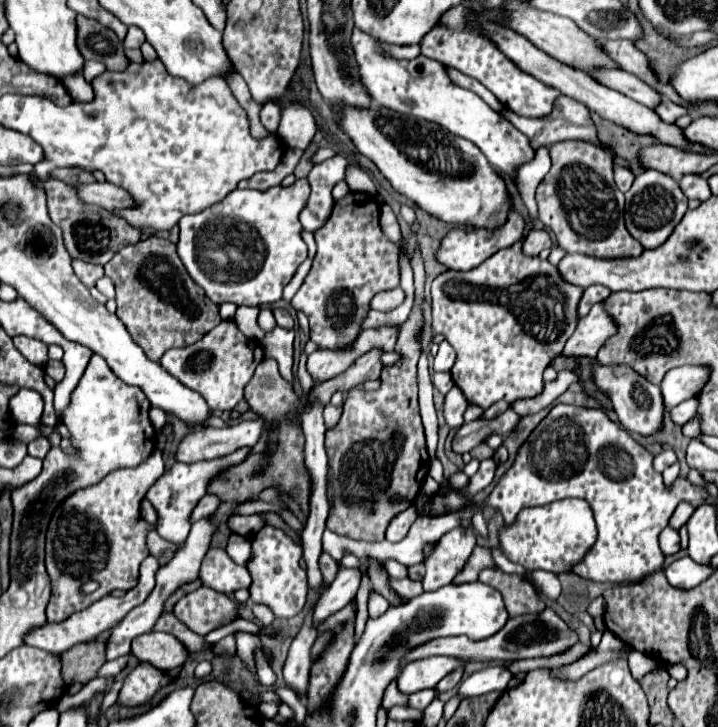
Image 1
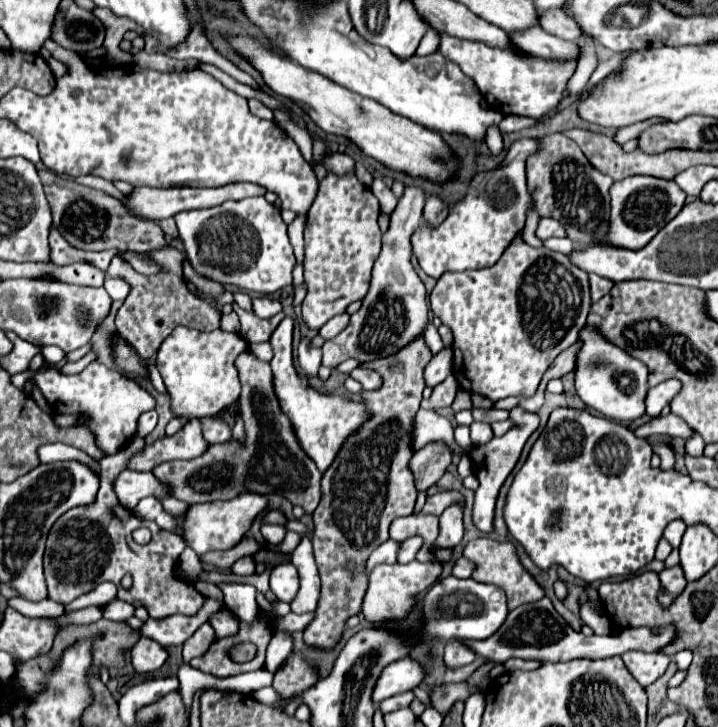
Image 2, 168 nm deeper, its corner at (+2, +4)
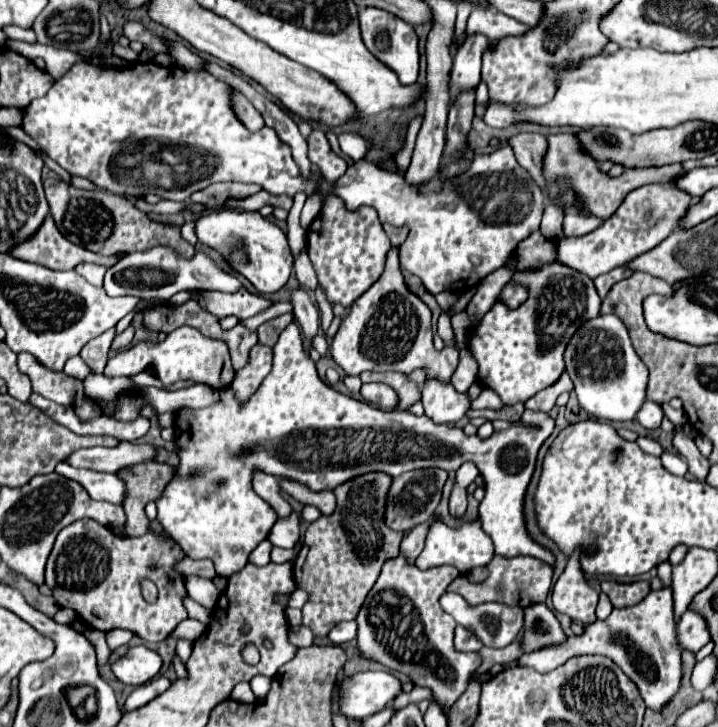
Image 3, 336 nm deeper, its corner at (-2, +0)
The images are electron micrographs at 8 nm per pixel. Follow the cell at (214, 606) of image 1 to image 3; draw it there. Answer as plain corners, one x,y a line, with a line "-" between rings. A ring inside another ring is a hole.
78,520
70,526
66,526
50,552
48,564
46,564
46,584
52,590
52,596
62,608
72,608
78,616
78,620
86,628
94,628
100,632
110,632
114,628
130,630
136,636
140,636
144,642
162,642
166,640
176,626
188,618
188,612
182,604
182,598
186,596
184,588
184,576
174,572
174,564
184,558
182,548
172,542
172,540
162,540
154,534
144,534
140,538
116,538
110,534
110,530
102,524
96,524
94,520
-
148,578
156,584
158,588
158,600
154,604
148,604
142,598
140,592
140,580

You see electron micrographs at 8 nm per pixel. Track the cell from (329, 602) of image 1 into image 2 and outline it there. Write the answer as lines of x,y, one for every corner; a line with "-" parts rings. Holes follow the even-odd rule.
386,540
380,548
376,548
376,552
372,552
368,556
368,560
364,562
364,574
370,574
370,570
376,564
394,564
396,562
396,550
398,550
398,542
396,540

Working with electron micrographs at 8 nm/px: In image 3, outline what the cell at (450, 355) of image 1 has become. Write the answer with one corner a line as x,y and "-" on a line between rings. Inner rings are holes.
426,380
422,386
424,414
438,424
458,422
470,408
468,394
460,394
452,384
438,380

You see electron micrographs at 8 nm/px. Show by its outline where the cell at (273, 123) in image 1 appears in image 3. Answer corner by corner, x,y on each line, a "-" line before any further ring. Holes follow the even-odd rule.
232,88
232,106
236,112
236,118
250,130
250,132
258,132
260,128
264,128
264,118
262,114
252,106
252,102
236,88

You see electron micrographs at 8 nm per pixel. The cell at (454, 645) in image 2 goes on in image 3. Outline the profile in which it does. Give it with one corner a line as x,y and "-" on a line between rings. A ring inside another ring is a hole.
456,626
456,638
454,644
462,652
478,652
482,648
480,640
476,640
476,634
464,626

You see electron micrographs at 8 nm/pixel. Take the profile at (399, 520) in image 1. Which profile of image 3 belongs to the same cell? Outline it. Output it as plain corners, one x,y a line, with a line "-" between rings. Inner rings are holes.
464,520
460,526
450,528
444,522
436,522
426,538
426,546
422,550
422,554
416,558
416,566
422,570
434,568
434,566
442,566
442,564
450,564
454,568
460,570
460,574
468,574
472,568
478,566
486,566
494,556
494,544
492,540
486,536
486,532
482,530
480,520

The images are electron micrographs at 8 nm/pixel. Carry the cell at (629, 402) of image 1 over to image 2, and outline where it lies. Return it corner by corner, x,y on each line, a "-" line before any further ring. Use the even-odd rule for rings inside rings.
586,326
580,332
582,350
578,352
576,360
576,392
578,396
594,410
602,412
606,418
618,422
630,422
644,416
644,400
648,394
648,368
632,358
630,354
622,352
618,346
610,344
596,332
596,328

